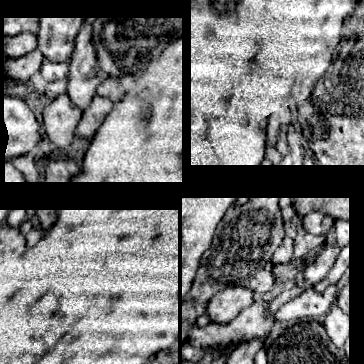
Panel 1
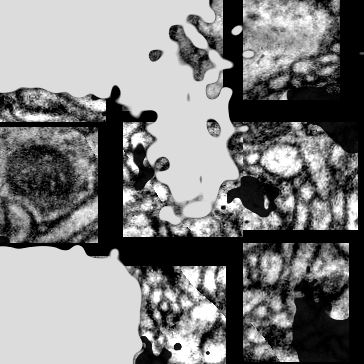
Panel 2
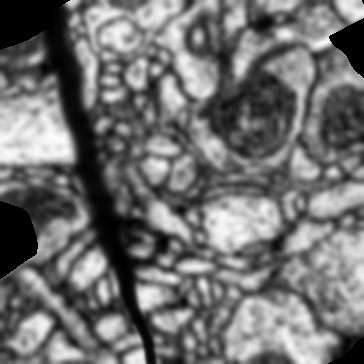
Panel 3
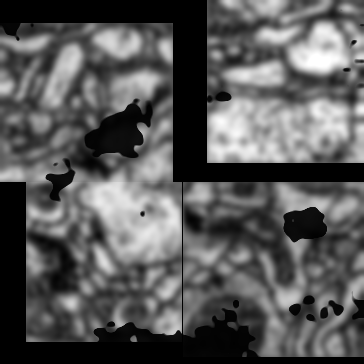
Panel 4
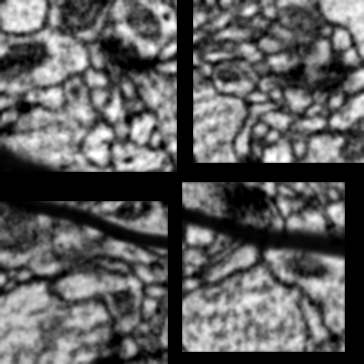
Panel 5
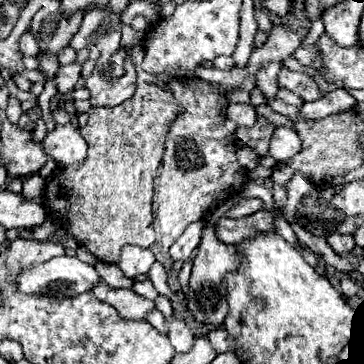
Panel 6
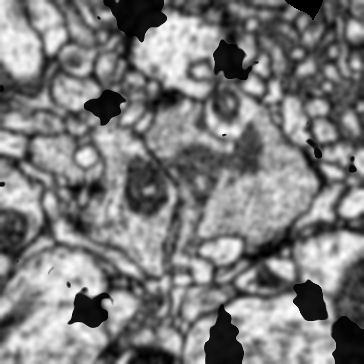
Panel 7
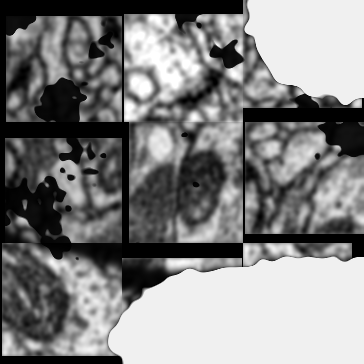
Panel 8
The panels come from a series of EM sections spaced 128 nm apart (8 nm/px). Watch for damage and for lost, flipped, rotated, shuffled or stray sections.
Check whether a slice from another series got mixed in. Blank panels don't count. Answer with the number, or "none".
1

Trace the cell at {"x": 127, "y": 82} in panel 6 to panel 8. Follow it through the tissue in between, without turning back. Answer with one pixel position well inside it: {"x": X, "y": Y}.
{"x": 115, "y": 167}

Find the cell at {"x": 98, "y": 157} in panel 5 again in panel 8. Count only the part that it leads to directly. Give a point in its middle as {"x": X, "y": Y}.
{"x": 266, "y": 150}

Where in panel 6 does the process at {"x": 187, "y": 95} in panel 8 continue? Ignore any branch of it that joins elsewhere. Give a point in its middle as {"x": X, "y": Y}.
{"x": 195, "y": 32}

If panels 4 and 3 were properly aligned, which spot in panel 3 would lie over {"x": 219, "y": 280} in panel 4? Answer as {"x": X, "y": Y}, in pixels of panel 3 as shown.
{"x": 270, "y": 29}

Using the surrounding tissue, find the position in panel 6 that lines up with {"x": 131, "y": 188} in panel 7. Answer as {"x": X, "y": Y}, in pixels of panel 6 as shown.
{"x": 197, "y": 149}

